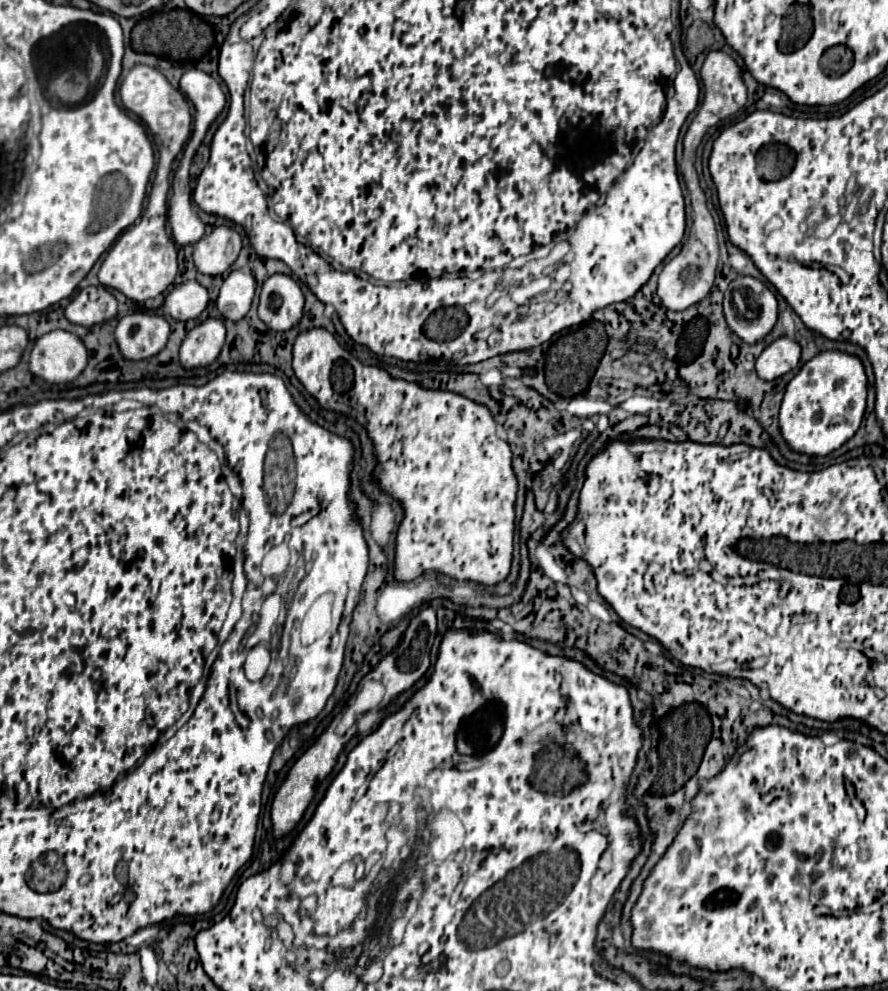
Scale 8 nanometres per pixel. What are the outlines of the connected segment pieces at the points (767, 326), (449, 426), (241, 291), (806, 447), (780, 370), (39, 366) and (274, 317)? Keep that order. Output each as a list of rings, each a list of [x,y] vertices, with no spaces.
[[[737,275],[725,291],[723,311],[725,311],[725,319],[731,331],[737,333],[745,343],[755,343],[773,329],[777,321],[777,299],[763,281],[751,275]]]
[[[313,327],[307,329],[303,333],[297,335],[295,345],[293,345],[293,371],[297,375],[297,379],[305,385],[305,389],[319,401],[321,407],[343,413],[343,415],[351,415],[355,417],[359,423],[363,423],[369,431],[369,437],[375,443],[375,455],[377,455],[377,469],[375,475],[381,483],[381,487],[393,495],[395,499],[401,501],[403,509],[405,509],[405,519],[399,525],[397,531],[397,545],[395,545],[395,579],[399,581],[413,581],[415,577],[419,577],[425,571],[439,571],[445,573],[453,579],[459,581],[477,581],[477,583],[485,583],[485,585],[493,585],[501,579],[505,579],[509,575],[509,567],[511,567],[511,555],[513,555],[513,529],[515,529],[515,497],[517,497],[517,479],[513,475],[513,467],[511,467],[511,449],[507,445],[507,441],[497,437],[497,423],[493,421],[491,413],[487,407],[477,405],[475,401],[469,401],[463,395],[451,393],[451,391],[435,391],[435,389],[425,389],[419,383],[411,383],[405,379],[397,379],[391,377],[385,369],[381,367],[373,367],[373,365],[363,365],[357,357],[353,357],[347,349],[343,349],[337,339],[323,327]]]
[[[241,269],[231,271],[227,275],[227,279],[223,281],[219,297],[217,297],[217,307],[219,307],[221,315],[227,319],[233,319],[233,321],[241,319],[251,307],[255,287],[257,287],[257,283],[255,283],[253,273],[241,271]]]
[[[823,351],[809,359],[789,381],[779,411],[781,433],[795,451],[829,455],[859,429],[865,415],[865,399],[867,375],[861,359],[845,351]]]
[[[781,335],[757,357],[757,373],[761,379],[777,379],[797,367],[801,357],[801,347],[795,339]]]
[[[55,329],[35,341],[29,369],[49,383],[69,383],[85,369],[87,357],[87,347],[75,333]]]
[[[275,273],[263,283],[259,317],[273,331],[287,331],[299,321],[303,303],[303,291],[297,281],[285,273]]]

